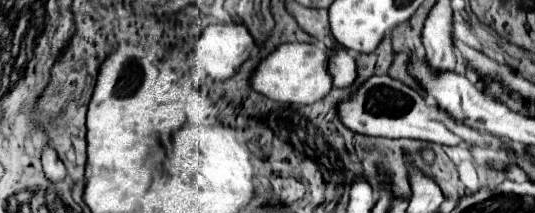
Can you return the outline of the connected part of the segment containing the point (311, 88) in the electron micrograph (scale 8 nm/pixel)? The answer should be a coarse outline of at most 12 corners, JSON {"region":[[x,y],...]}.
{"region":[[280,44],[254,70],[254,92],[288,104],[324,98],[326,50]]}

